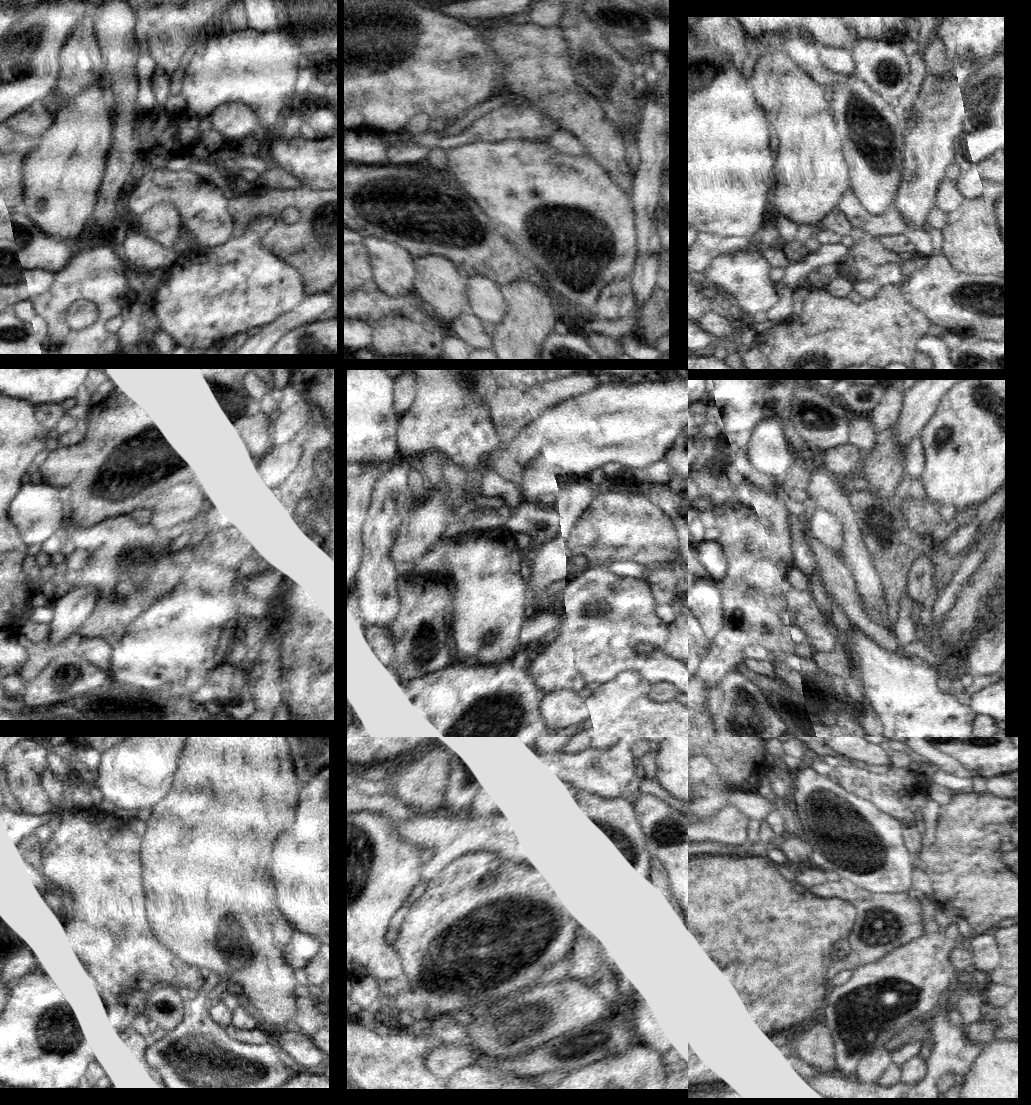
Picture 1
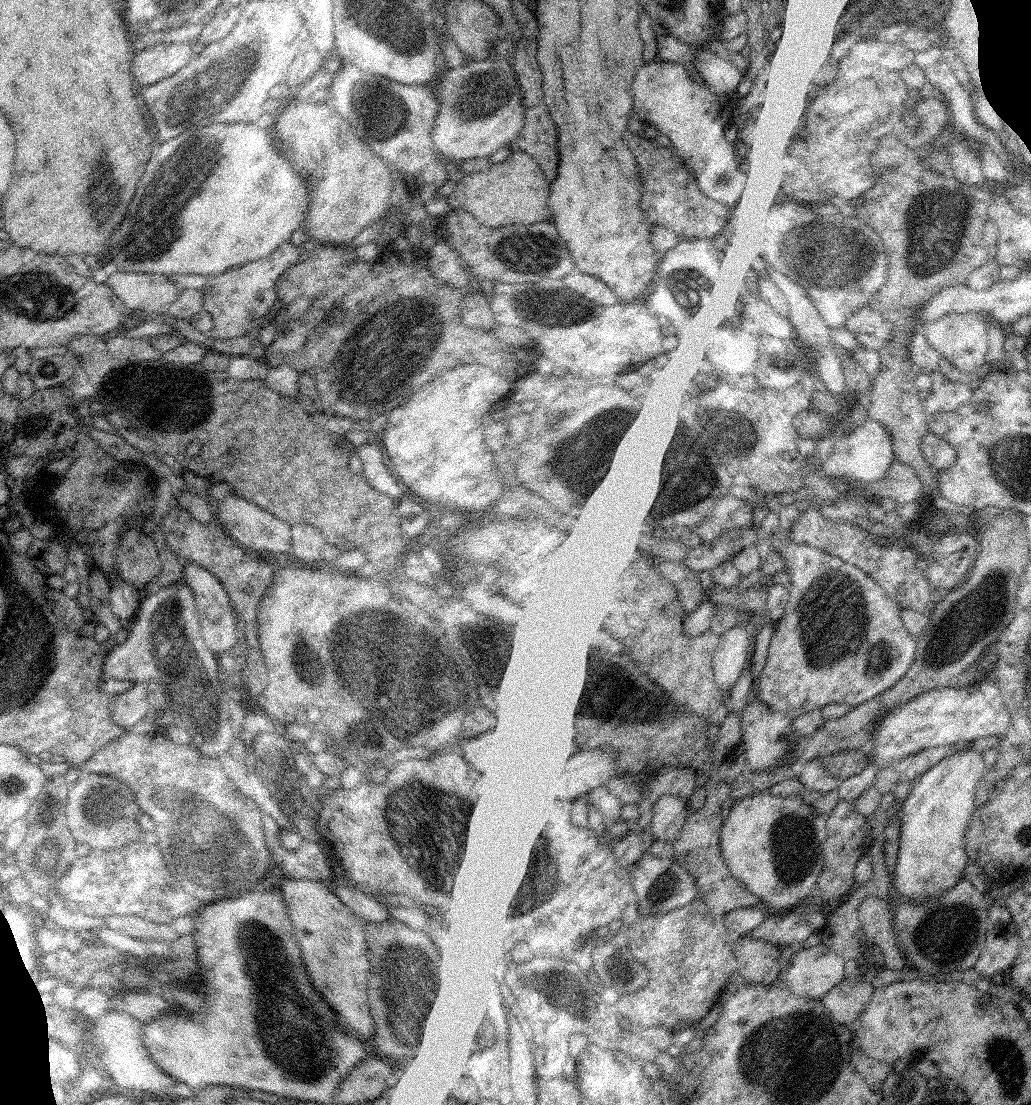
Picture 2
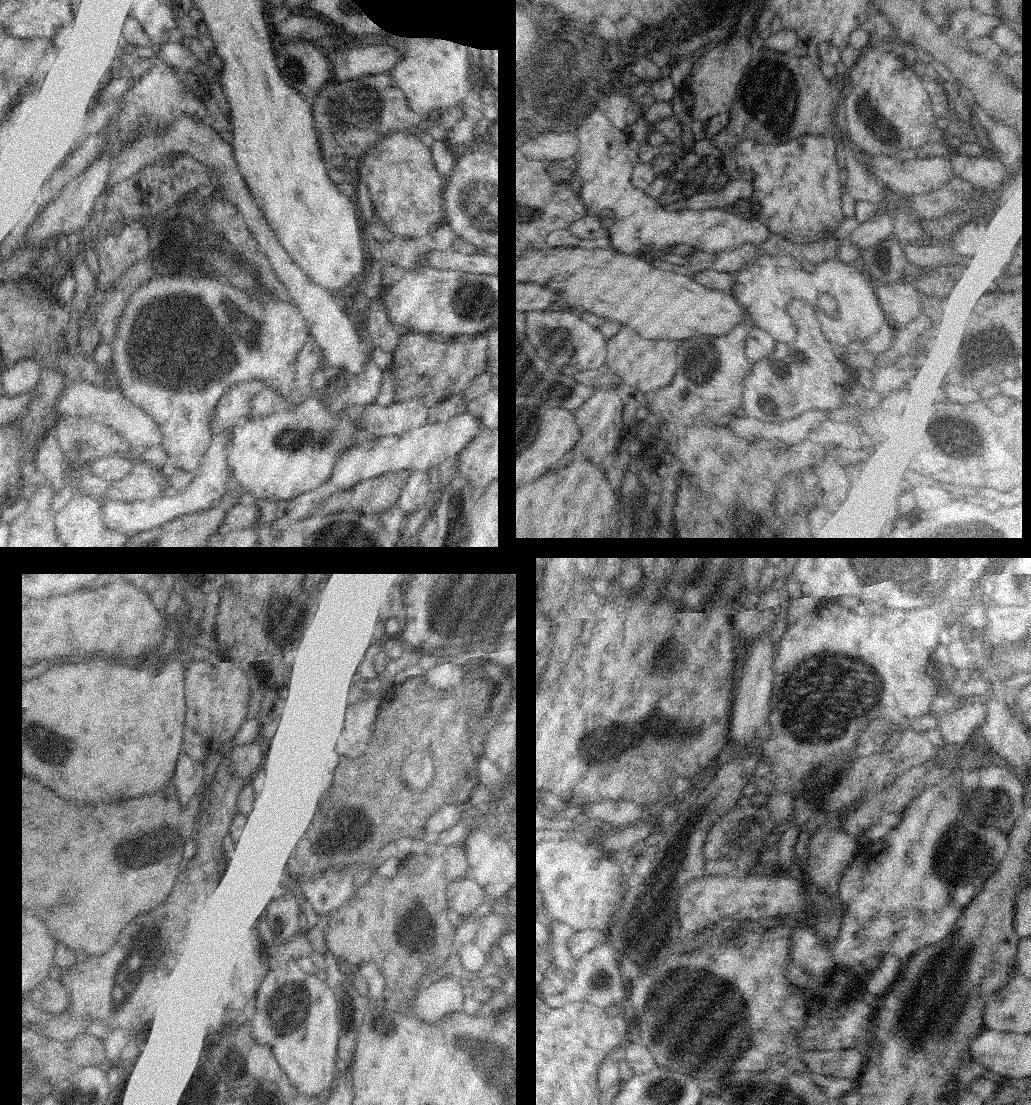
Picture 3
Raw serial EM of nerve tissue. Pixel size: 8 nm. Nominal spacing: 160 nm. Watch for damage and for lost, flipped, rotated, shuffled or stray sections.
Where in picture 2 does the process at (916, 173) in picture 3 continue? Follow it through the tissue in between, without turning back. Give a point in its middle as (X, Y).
(939, 454)

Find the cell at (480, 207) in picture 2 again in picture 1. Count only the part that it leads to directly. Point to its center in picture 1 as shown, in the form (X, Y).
(976, 245)

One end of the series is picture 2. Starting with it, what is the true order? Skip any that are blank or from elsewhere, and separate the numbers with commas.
2, 3, 1

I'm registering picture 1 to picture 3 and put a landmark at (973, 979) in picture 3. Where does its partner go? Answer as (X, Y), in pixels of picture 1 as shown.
(448, 241)

